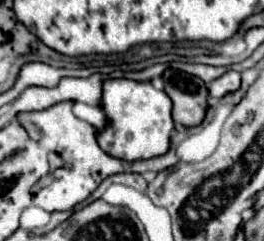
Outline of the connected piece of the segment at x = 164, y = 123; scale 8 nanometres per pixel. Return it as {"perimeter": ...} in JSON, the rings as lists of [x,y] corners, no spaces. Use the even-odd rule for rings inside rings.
{"perimeter":[[[109,79],[103,83],[103,111],[107,113],[109,125],[99,133],[99,145],[103,151],[109,155],[123,159],[123,161],[141,161],[141,159],[151,159],[165,155],[171,147],[171,131],[175,127],[173,117],[171,117],[171,99],[167,97],[164,89],[157,89],[152,81],[139,83],[139,81],[129,81],[129,79]]]}

